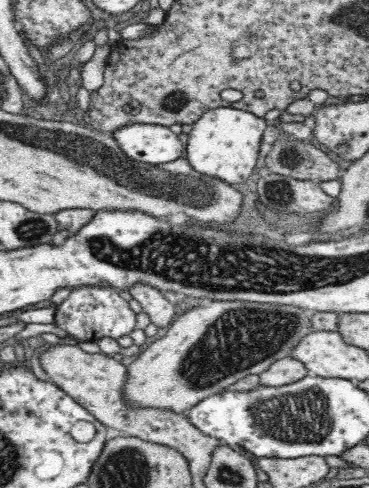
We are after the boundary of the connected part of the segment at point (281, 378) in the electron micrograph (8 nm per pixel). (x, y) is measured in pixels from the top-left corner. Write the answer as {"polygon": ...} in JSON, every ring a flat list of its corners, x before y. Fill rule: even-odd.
{"polygon":[[290,355,284,357,284,359,278,359,260,374,260,383,262,385,280,387,280,385,290,385,290,383,300,381,300,379,309,375,305,365]]}

